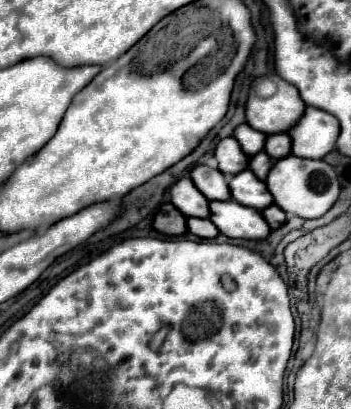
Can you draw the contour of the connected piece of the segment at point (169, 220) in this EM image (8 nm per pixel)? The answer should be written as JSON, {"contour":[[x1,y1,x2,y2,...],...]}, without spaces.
{"contour":[[163,203,153,217,153,227,163,235,183,235,187,219,171,203]]}

